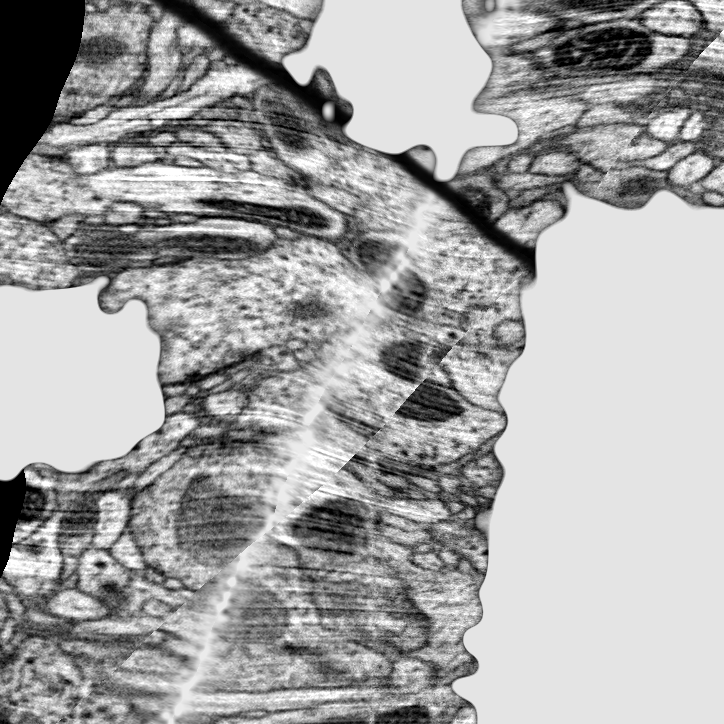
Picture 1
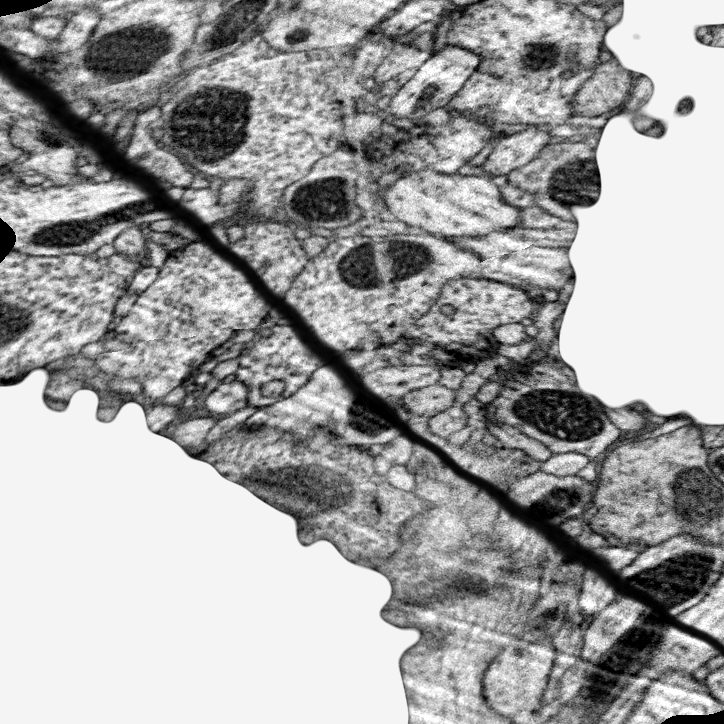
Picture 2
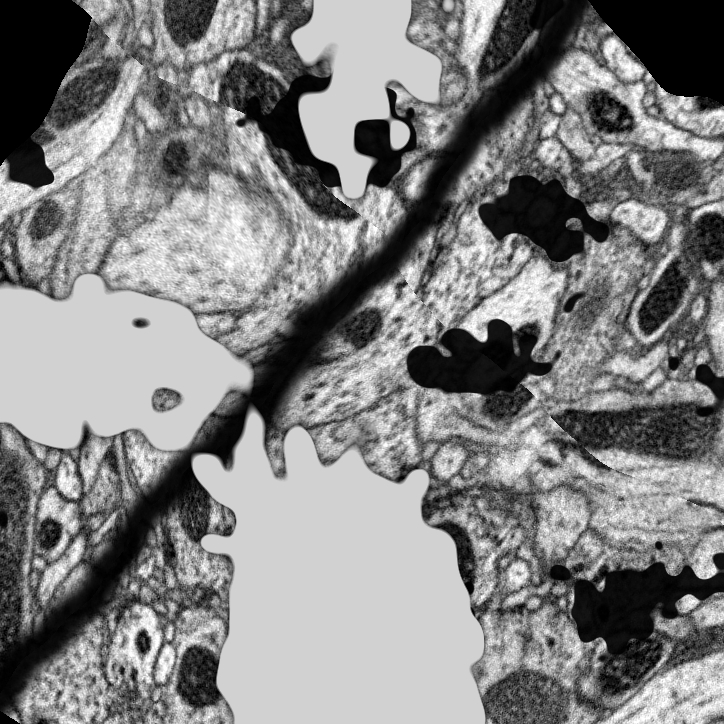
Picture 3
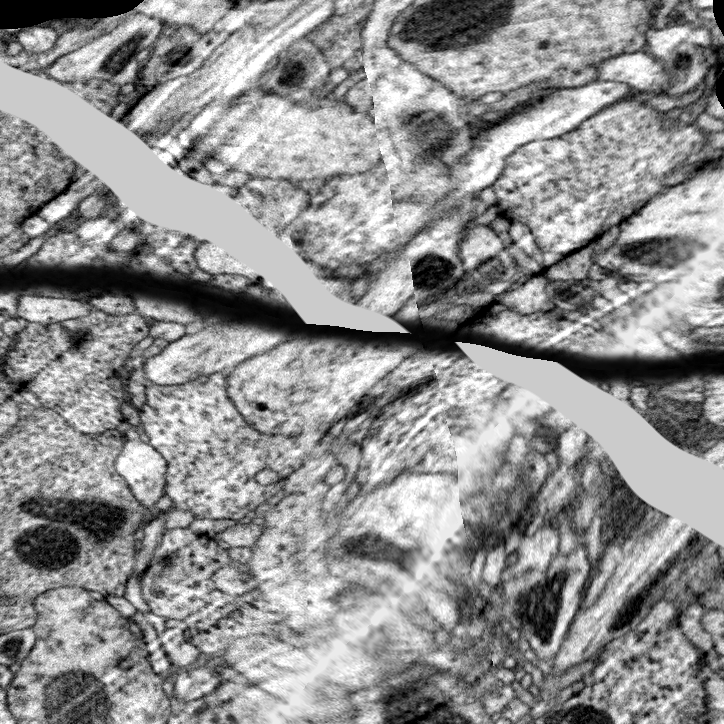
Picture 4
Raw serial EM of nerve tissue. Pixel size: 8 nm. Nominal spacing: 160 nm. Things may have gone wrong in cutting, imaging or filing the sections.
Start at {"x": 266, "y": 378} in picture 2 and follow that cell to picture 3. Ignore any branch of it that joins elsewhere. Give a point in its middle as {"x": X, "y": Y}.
{"x": 488, "y": 254}

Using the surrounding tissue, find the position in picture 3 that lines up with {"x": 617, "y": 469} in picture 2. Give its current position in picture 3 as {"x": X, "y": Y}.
{"x": 491, "y": 629}

